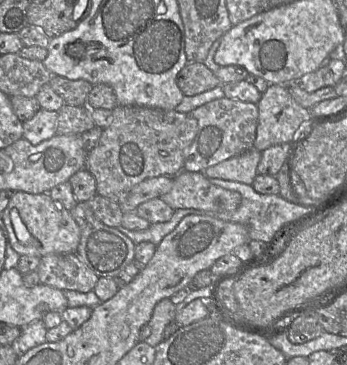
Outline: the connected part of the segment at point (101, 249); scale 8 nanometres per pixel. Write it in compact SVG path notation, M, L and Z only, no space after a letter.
M78 202L70 211L80 229L78 258L98 277L115 277L135 260L135 244L117 228L109 227L93 214L88 202Z

